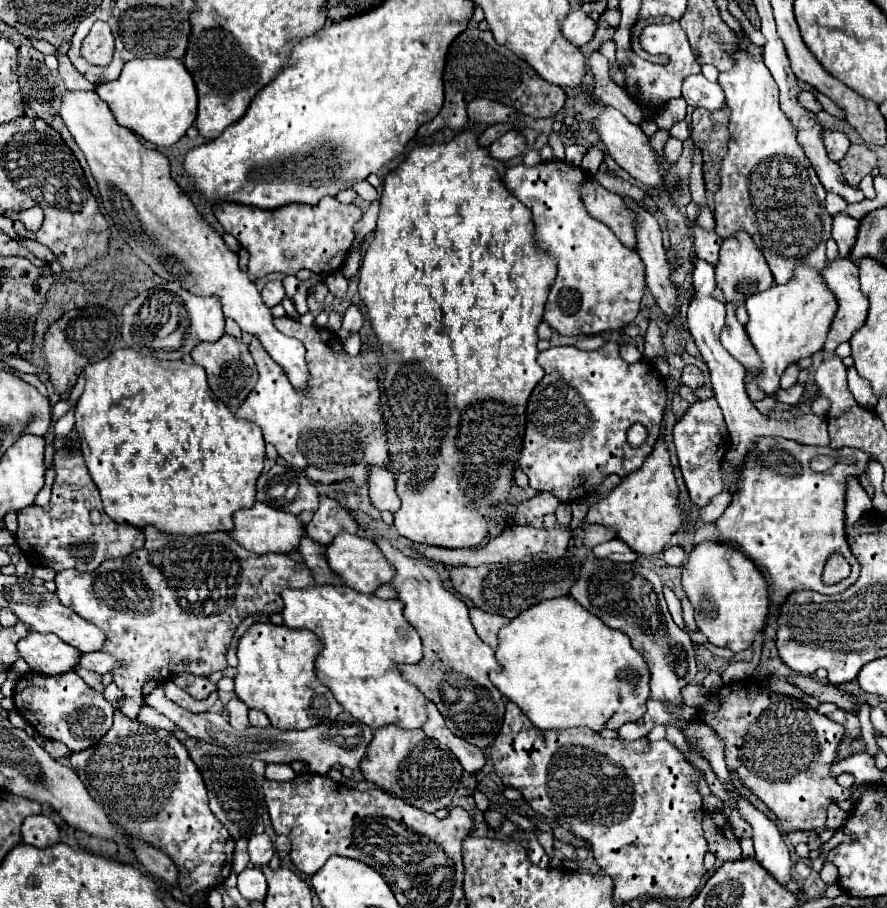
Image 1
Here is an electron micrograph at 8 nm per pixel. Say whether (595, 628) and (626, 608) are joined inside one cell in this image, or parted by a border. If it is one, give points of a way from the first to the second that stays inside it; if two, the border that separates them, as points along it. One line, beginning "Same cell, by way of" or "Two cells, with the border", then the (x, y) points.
Two cells, with the border (570, 595), (589, 612), (601, 618), (607, 626), (622, 630), (629, 636), (633, 648), (643, 655), (647, 666), (649, 666), (651, 671), (650, 688)

